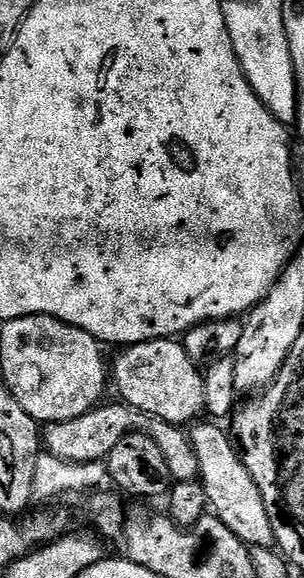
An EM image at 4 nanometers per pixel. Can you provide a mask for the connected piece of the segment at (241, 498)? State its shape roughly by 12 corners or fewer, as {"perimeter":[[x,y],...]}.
{"perimeter":[[188,431],[212,513],[246,546],[275,541],[234,439]]}

